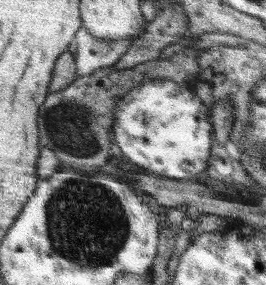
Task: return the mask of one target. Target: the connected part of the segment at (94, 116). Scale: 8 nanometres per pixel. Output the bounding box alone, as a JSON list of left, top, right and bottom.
[37,33,246,171]

